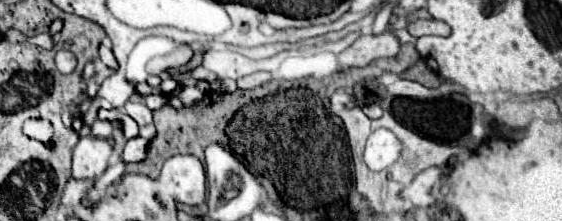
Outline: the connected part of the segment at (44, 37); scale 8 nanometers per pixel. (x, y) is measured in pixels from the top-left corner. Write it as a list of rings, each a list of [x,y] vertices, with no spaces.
[[[41,33],[41,35],[35,35],[35,37],[25,37],[25,35],[19,35],[19,41],[29,41],[29,43],[35,43],[43,49],[51,49],[53,47],[53,41],[51,41],[51,35],[49,33]]]

